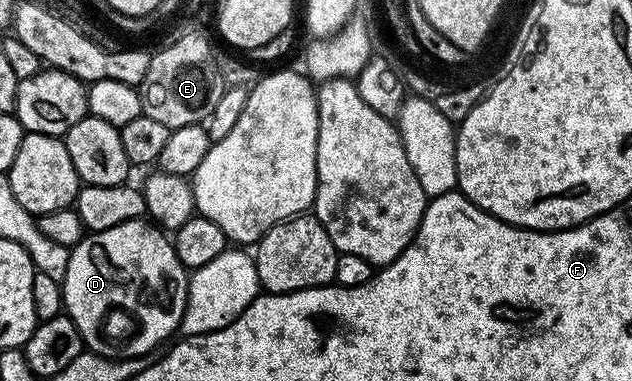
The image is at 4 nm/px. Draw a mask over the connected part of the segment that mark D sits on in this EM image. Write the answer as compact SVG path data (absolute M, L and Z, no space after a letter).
M141 218L129 219L120 225L116 225L112 229L83 234L81 241L75 243L74 246L70 248L68 269L64 273L61 284L62 305L65 314L69 315L72 322L76 325L76 329L80 329L80 337L82 338L85 350L102 355L108 359L124 360L136 358L138 355L149 355L157 352L157 347L160 346L165 339L171 338L170 340L173 340L175 338L176 332L182 325L184 309L186 308L186 294L188 293L190 281L187 267L180 261L180 257L176 257L176 249L174 248L171 236L167 234L163 228L155 225L153 222L147 221L145 218Z

